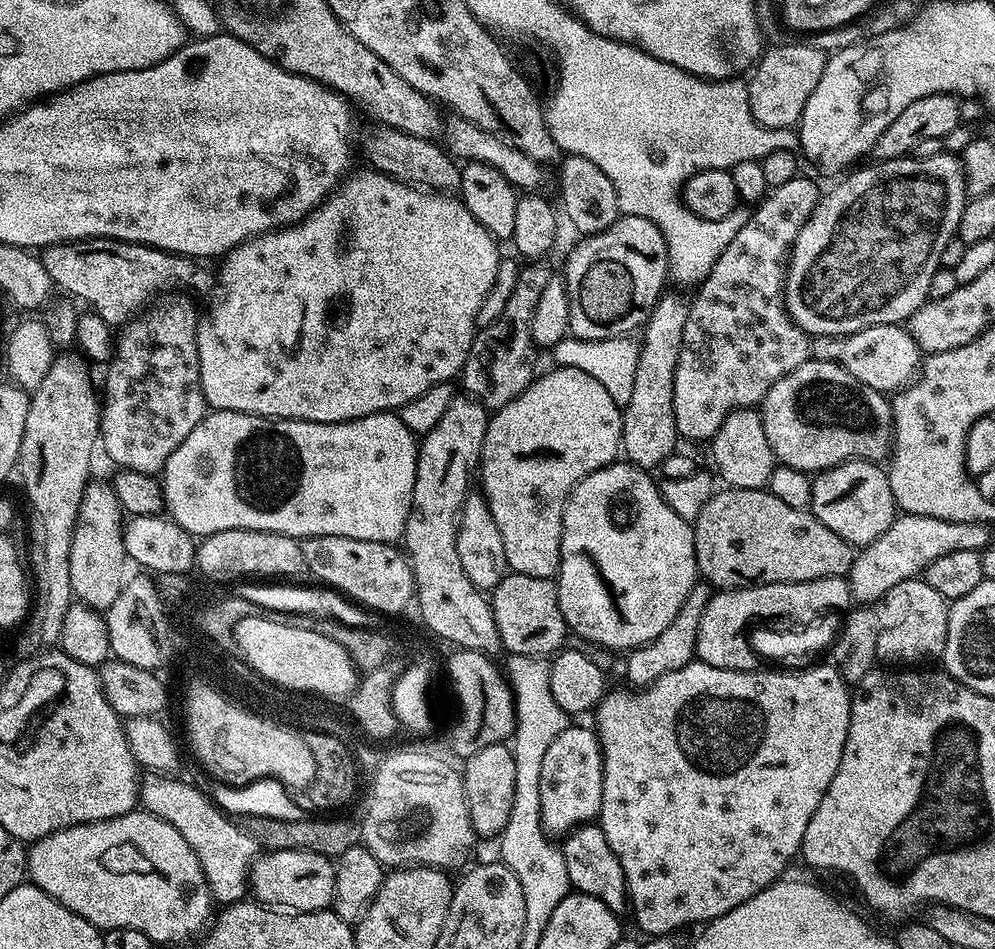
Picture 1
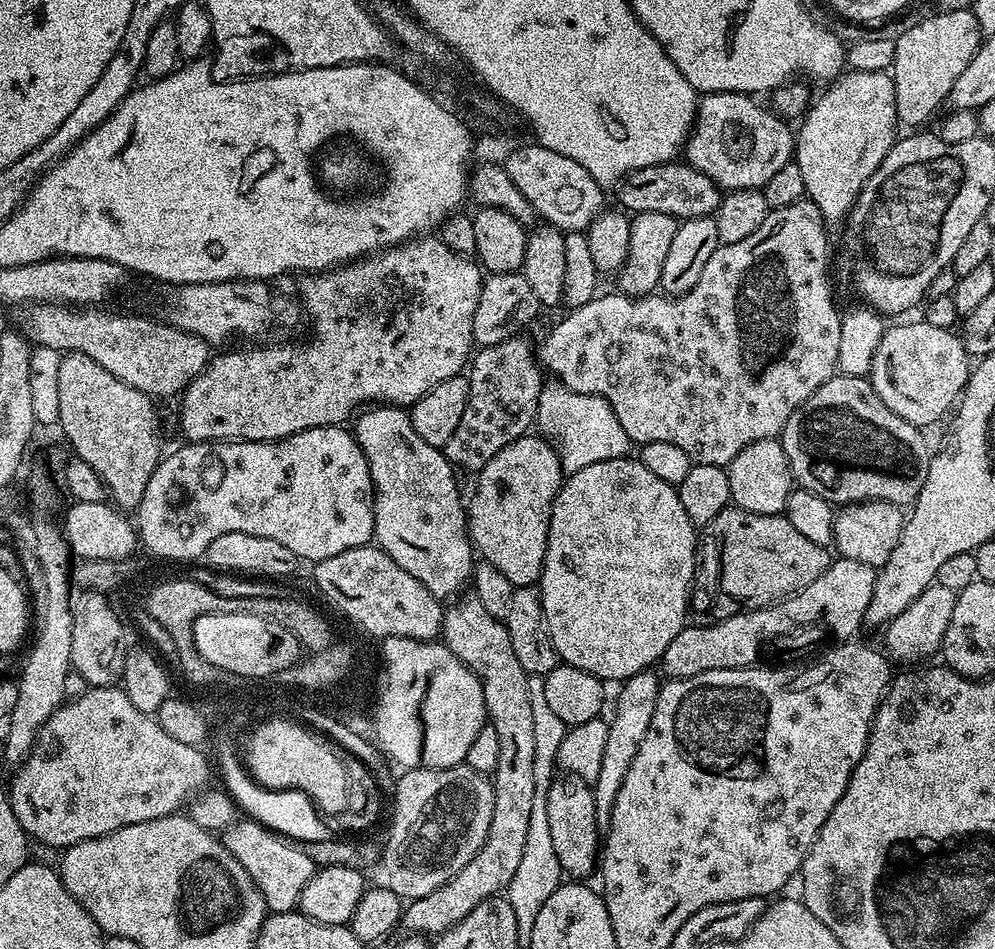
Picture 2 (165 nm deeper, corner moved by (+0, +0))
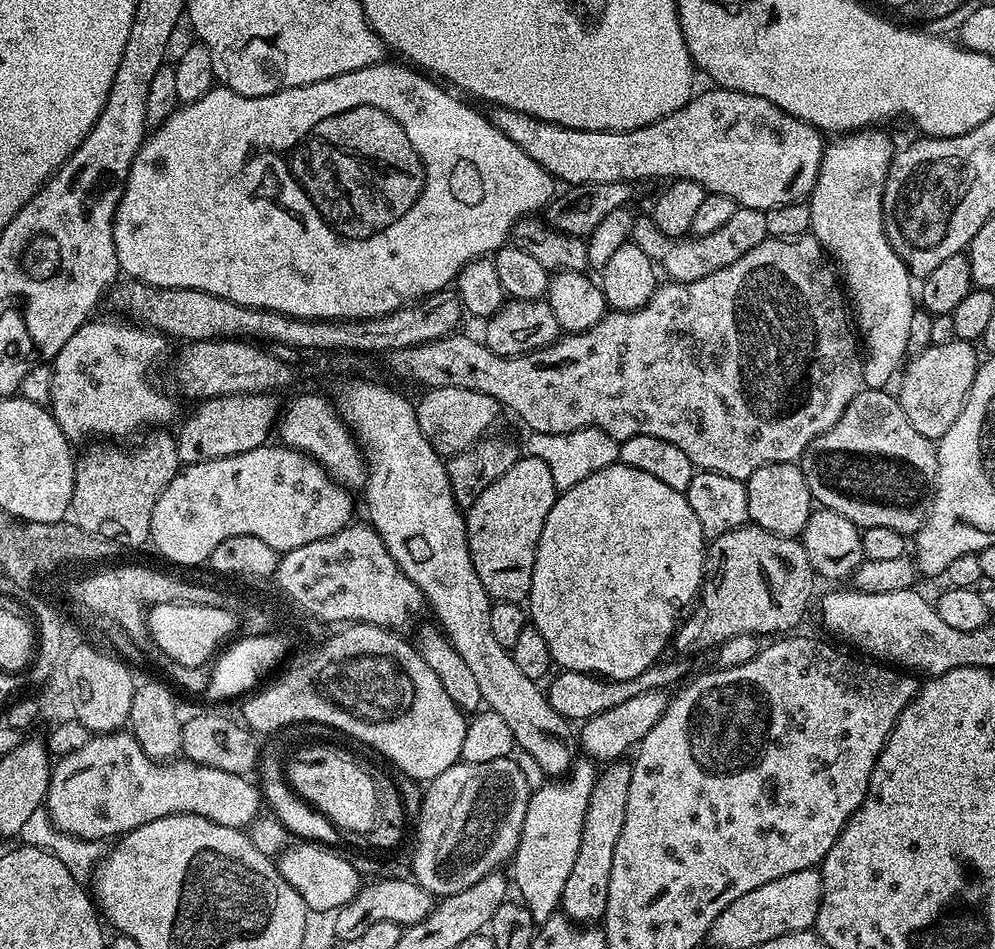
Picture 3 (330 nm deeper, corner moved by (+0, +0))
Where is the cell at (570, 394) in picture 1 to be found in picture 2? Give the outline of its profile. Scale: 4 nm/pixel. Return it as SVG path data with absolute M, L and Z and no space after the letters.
M525 434L502 446L475 477L476 493L473 494L472 501L469 499L466 504L468 534L472 537L475 551L484 555L481 556L483 563L492 564L494 570L506 574L514 586L535 585L544 571L550 514L556 495L560 493L560 485L565 479L566 474L560 468L555 447L539 434Z

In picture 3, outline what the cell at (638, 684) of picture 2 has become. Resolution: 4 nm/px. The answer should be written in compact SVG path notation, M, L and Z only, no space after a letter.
M612 762L605 768L608 769L599 773L588 799L578 858L574 858L574 867L570 870L570 878L566 878L566 887L562 889L560 899L560 908L564 915L581 926L604 919L610 894L610 869L614 867L614 846L618 846L618 837L621 836L622 825L626 822L626 798L630 798L631 763Z

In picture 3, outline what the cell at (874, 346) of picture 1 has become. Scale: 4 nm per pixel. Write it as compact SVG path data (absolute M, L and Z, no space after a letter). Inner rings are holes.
M951 340L945 344L929 344L915 353L907 361L900 380L898 399L906 418L926 438L939 441L950 426L954 426L954 418L962 414L962 406L970 394L970 386L976 377L978 359L971 343L966 340ZM912 360L912 361L911 361ZM908 368L908 369L907 369ZM904 376L904 377L903 377Z

